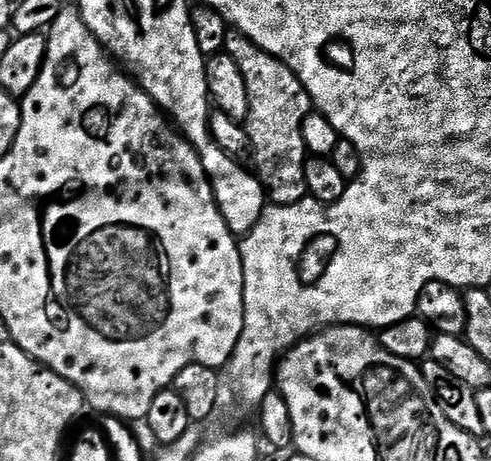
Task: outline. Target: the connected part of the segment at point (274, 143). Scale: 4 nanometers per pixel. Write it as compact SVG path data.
M228 29L225 53L233 56L237 68L241 68L245 89L249 91L249 112L245 125L251 141L250 157L255 158L254 173L274 205L300 205L308 197L305 164L309 155L305 140L301 140L301 124L305 124L305 116L313 113L309 92L285 63L253 44L253 40L237 30Z

